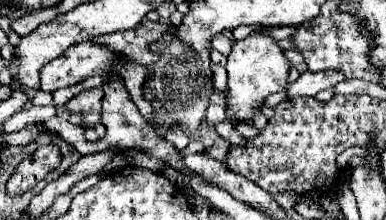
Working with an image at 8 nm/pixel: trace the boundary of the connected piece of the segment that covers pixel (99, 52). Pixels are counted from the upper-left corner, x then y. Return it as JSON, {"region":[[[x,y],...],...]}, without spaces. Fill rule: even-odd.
{"region":[[[93,39],[89,43],[79,43],[77,47],[69,47],[61,57],[49,61],[39,75],[39,89],[43,91],[57,91],[61,87],[69,87],[69,85],[77,85],[83,79],[91,77],[91,75],[105,75],[107,71],[115,71],[119,67],[119,57],[113,55],[113,51],[109,51],[109,47],[101,47],[97,45]]]}

